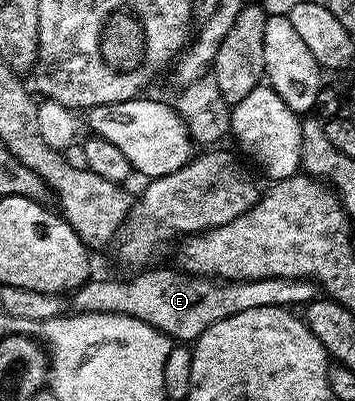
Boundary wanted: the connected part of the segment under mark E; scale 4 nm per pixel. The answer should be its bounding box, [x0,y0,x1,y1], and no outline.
[68,267,316,342]

